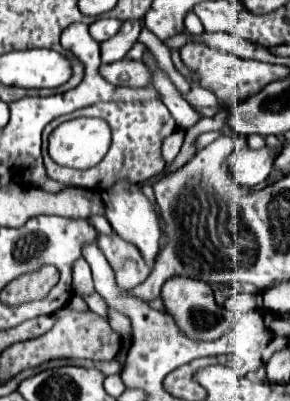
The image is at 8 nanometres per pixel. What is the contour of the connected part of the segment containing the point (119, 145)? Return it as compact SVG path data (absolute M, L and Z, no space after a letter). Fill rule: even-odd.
M148 100L148 102L104 102L104 104L94 104L94 106L88 106L88 108L82 108L82 110L76 110L68 116L60 116L56 120L52 120L44 132L42 132L42 156L44 156L44 166L46 166L46 172L50 178L54 180L60 180L64 184L74 184L74 186L80 186L80 188L88 188L88 190L94 190L94 188L110 188L116 180L120 178L128 178L130 182L144 182L148 180L150 176L154 176L156 172L162 172L164 170L164 158L160 154L160 146L162 146L162 140L166 136L170 136L172 132L176 130L176 122L172 122L170 114L168 114L168 108L164 104L160 104L158 100ZM78 116L92 116L92 118L102 118L108 122L110 130L112 130L112 144L110 144L110 150L108 154L102 158L100 164L87 169L76 170L65 166L58 166L56 162L52 162L52 158L48 156L48 136L50 132L60 126L64 120L70 120L70 118L78 118Z

